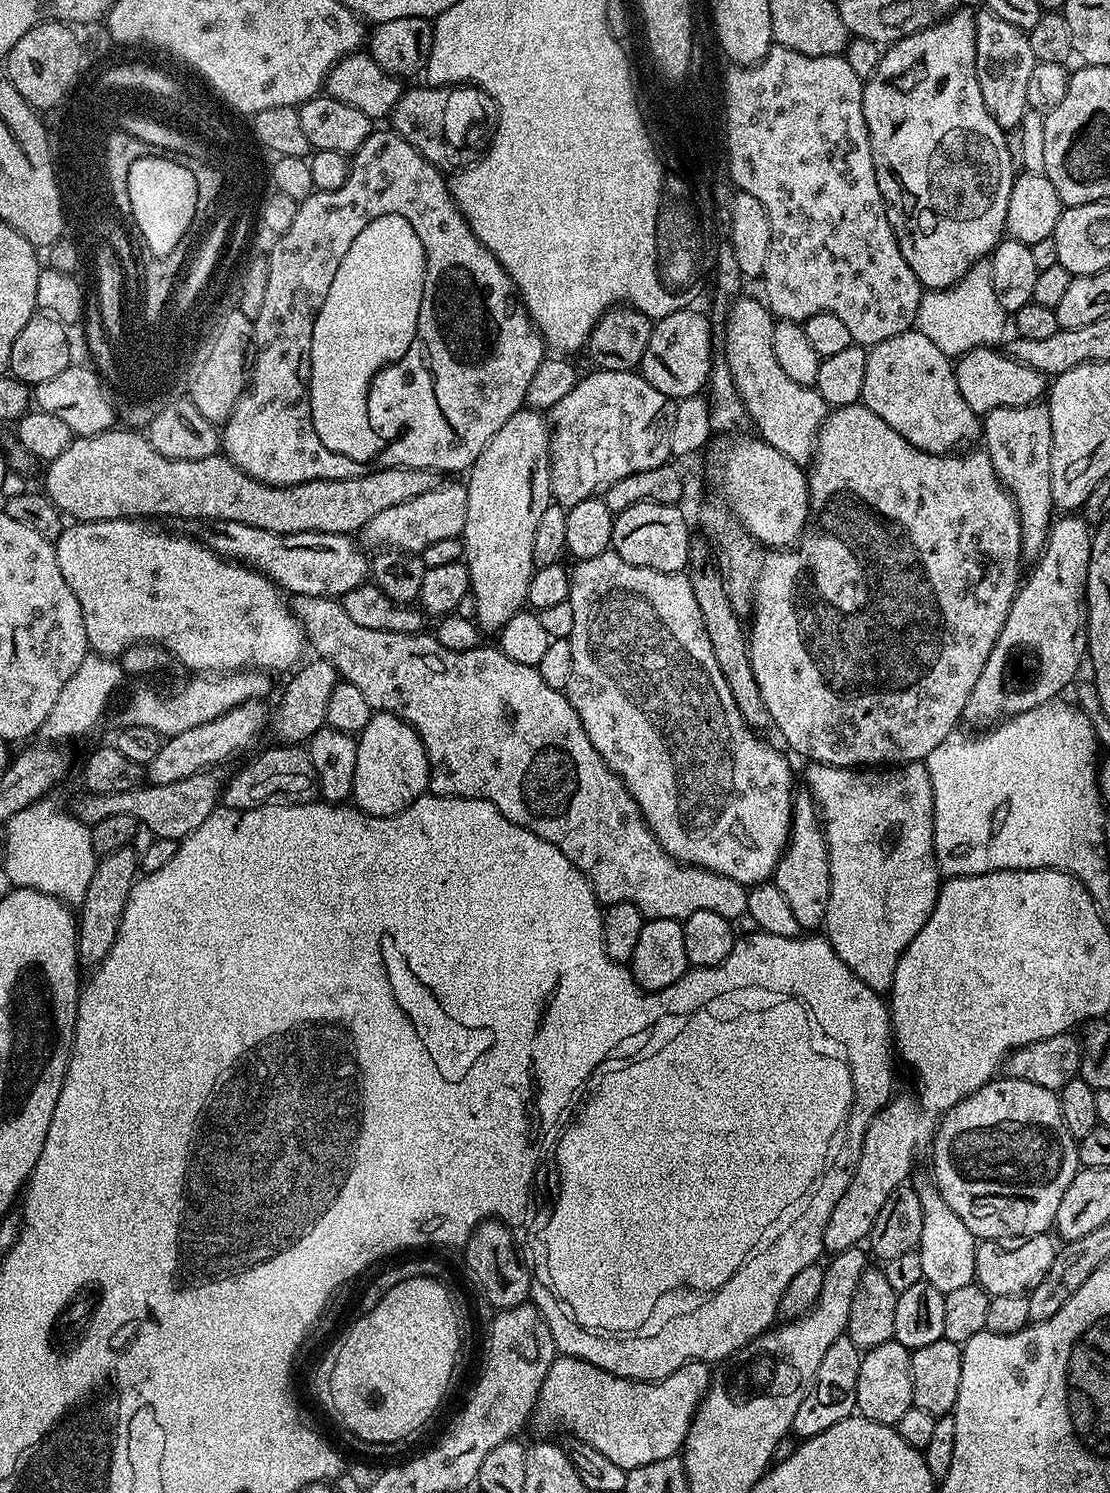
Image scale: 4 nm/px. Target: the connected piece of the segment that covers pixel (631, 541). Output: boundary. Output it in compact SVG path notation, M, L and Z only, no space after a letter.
M638 502L612 518L611 551L630 562L630 566L642 566L659 572L683 573L689 567L689 553L694 537L688 533L689 517L677 505L658 502Z

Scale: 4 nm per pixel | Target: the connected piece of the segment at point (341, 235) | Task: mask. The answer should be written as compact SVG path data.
M391 130L373 131L372 135L366 138L362 147L351 157L348 177L343 186L329 192L314 190L305 200L299 201L290 230L286 234L275 237L274 243L276 245L273 246L272 253L267 253L266 256L268 262L266 298L262 302L262 310L258 310L254 321L254 359L250 364L250 375L247 377L245 390L238 398L230 418L222 426L223 455L234 461L246 475L261 480L263 484L273 484L275 488L285 488L311 480L345 480L387 468L431 468L433 472L441 474L460 471L463 473L465 470L471 469L478 454L482 454L486 442L490 442L490 438L494 438L494 434L498 434L498 430L502 426L506 426L506 422L515 412L519 412L525 407L524 399L526 390L530 388L530 378L534 378L534 374L538 372L538 366L546 358L544 339L540 337L540 331L532 323L528 311L524 309L524 303L520 300L516 290L516 283L510 278L510 274L506 274L506 270L500 265L498 258L494 258L494 254L490 254L490 250L486 250L486 246L482 246L482 242L474 234L474 230L470 230L466 218L460 213L459 206L452 201L452 190L445 173L441 172L439 168L435 168L430 162L426 162L426 158L422 158L422 154L418 154L418 150L414 150L414 146L410 146L410 142L403 140L398 133Z

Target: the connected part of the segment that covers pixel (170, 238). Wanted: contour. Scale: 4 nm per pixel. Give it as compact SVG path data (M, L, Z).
M140 160L130 174L130 194L148 244L152 244L156 252L168 252L168 248L180 240L184 224L188 224L192 216L192 196L196 196L196 192L192 192L191 174L165 160Z

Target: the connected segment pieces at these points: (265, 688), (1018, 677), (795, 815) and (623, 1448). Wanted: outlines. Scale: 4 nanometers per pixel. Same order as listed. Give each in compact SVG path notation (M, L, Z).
M241 670L227 674L200 674L181 690L177 696L159 700L156 696L136 696L132 705L120 716L121 725L150 726L161 738L177 736L190 726L202 726L251 700L263 701L272 688L273 677L259 670Z
M1060 514L1053 519L1044 548L1031 565L1032 573L1029 576L1027 573L1026 579L1016 589L1006 622L998 634L998 642L994 642L994 650L990 650L990 658L986 658L986 666L982 666L978 682L974 682L974 690L970 690L962 717L965 725L973 724L976 730L984 730L1026 710L1034 710L1034 706L1057 699L1063 693L1060 691L1075 678L1080 663L1085 663L1088 654L1086 582L1093 531L1093 525L1080 514Z
M797 791L792 798L792 829L788 844L774 873L774 883L786 898L795 921L802 930L824 928L826 910L830 906L830 862L828 843L824 837L824 822L816 801L807 791Z
M557 1355L555 1362L550 1366L550 1370L546 1374L546 1382L542 1382L542 1390L536 1399L535 1415L540 1416L540 1420L544 1424L549 1424L552 1428L561 1428L562 1431L568 1432L569 1437L577 1440L585 1440L590 1446L594 1446L594 1450L598 1450L598 1454L606 1454L606 1458L610 1458L610 1462L614 1462L614 1466L622 1466L625 1470L637 1468L638 1466L646 1466L646 1462L658 1462L662 1458L670 1458L677 1455L684 1447L684 1439L692 1425L692 1419L696 1416L696 1410L700 1407L701 1400L708 1394L708 1386L712 1382L713 1373L708 1372L709 1365L703 1360L695 1360L686 1366L682 1366L678 1370L674 1370L674 1374L667 1376L665 1380L627 1380L621 1376L610 1374L606 1370L602 1370L598 1366L594 1366L590 1362L582 1362L573 1356Z

